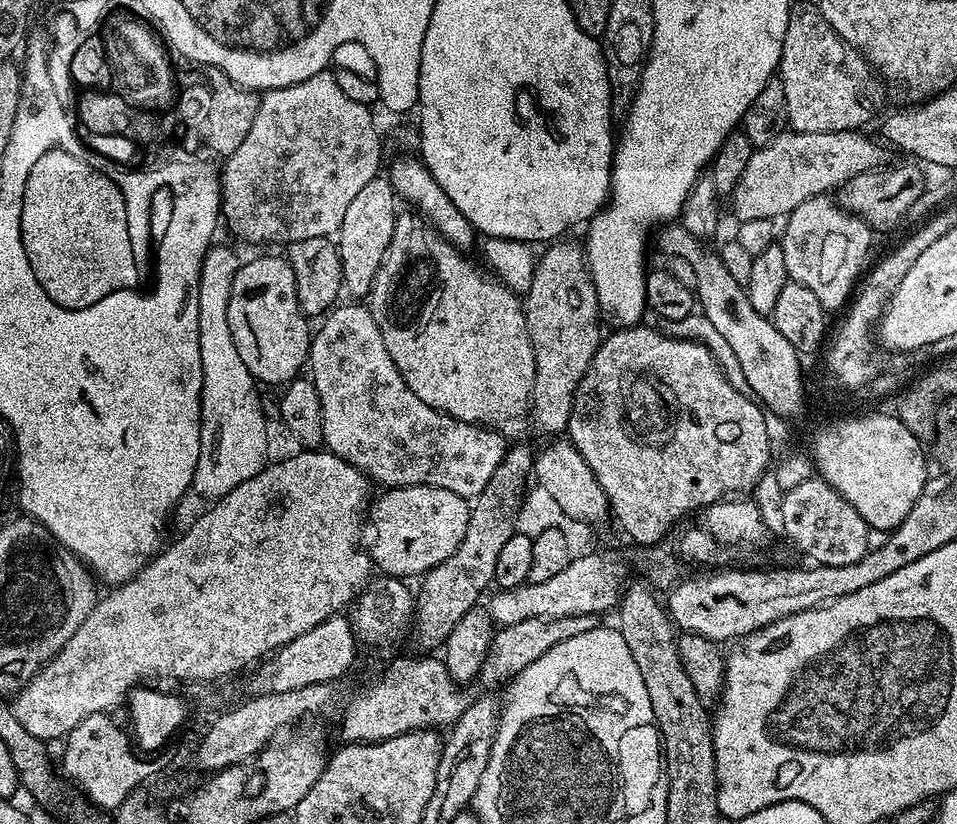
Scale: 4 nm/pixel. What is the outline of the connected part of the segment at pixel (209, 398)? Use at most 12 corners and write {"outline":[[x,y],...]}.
{"outline":[[217,243],[198,286],[200,453],[221,500],[266,467],[268,420],[230,334],[241,257]]}

